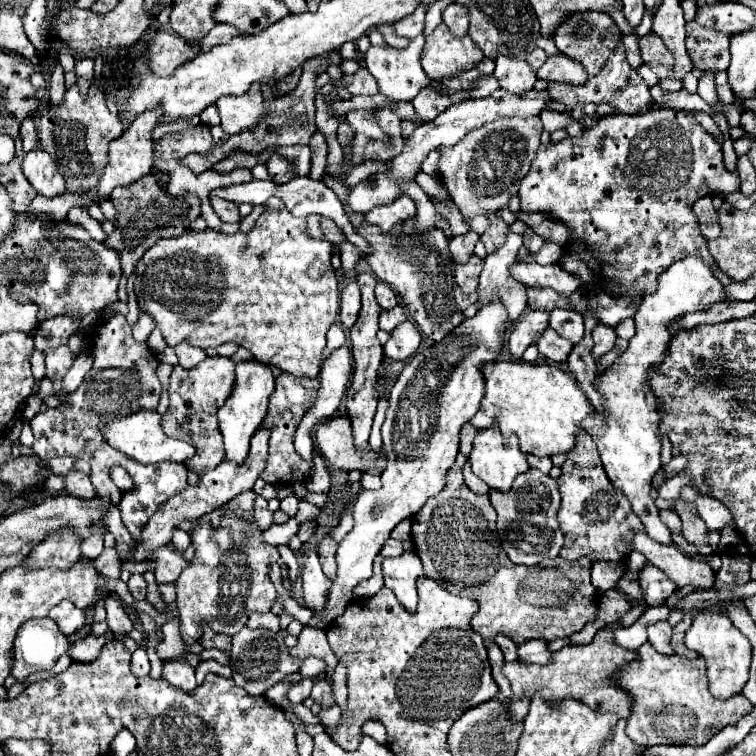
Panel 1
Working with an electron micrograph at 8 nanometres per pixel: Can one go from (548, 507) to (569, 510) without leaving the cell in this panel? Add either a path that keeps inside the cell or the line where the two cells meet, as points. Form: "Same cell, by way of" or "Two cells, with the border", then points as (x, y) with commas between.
Two cells, with the border (557, 480), (561, 495), (561, 505), (556, 519), (564, 536), (564, 546), (560, 549), (559, 556)

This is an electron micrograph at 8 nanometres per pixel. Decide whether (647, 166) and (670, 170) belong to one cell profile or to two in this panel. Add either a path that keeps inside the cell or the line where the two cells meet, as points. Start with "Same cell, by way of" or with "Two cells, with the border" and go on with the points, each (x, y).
Same cell, by way of (658, 169)

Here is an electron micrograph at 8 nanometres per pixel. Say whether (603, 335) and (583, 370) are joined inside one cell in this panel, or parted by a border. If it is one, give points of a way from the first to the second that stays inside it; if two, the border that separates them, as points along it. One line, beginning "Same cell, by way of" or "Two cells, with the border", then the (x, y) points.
Two cells, with the border (597, 360), (594, 359), (592, 351), (594, 346), (592, 331), (594, 330), (594, 327), (598, 325), (599, 322)

